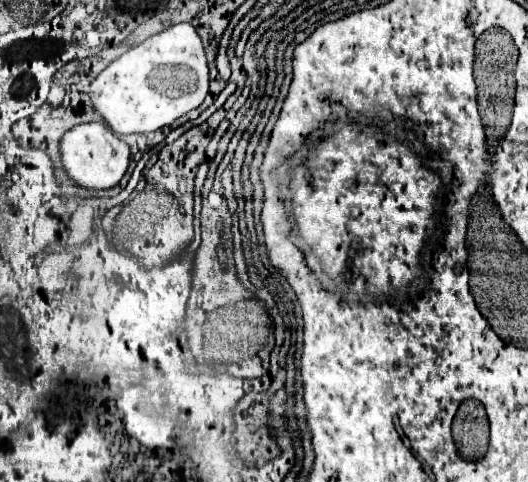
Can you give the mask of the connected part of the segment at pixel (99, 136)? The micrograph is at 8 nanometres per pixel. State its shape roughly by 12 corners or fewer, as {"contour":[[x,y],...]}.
{"contour":[[78,124],[60,144],[70,178],[116,186],[128,144],[106,124]]}

